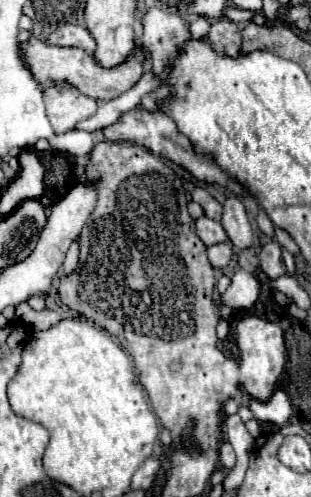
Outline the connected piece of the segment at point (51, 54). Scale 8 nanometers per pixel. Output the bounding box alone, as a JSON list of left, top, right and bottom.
[20,37,146,101]

